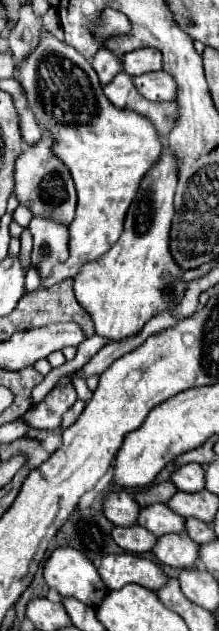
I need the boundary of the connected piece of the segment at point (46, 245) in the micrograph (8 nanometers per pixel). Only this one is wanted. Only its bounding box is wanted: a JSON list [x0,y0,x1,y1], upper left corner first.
[28,217,68,281]

